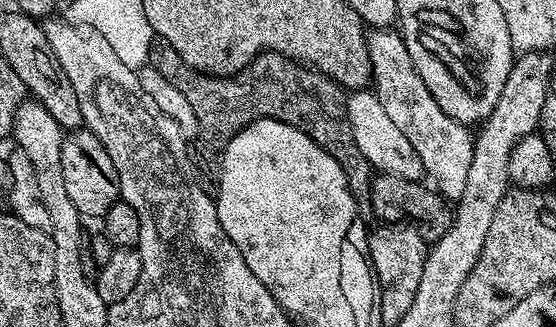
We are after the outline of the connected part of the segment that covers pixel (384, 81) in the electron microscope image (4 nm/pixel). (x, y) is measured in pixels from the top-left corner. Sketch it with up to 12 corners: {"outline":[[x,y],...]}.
{"outline":[[395,28],[367,38],[371,84],[436,192],[459,201],[473,130],[438,107]]}

